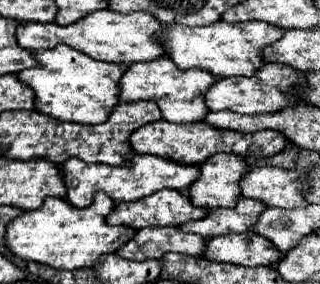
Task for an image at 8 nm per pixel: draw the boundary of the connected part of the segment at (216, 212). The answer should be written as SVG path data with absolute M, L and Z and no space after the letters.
M239 197L235 207L207 209L207 215L203 219L183 223L179 229L187 231L187 233L197 233L203 237L215 237L215 235L227 235L227 233L245 233L245 231L253 229L255 219L259 217L259 213L263 209L265 209L263 203Z

